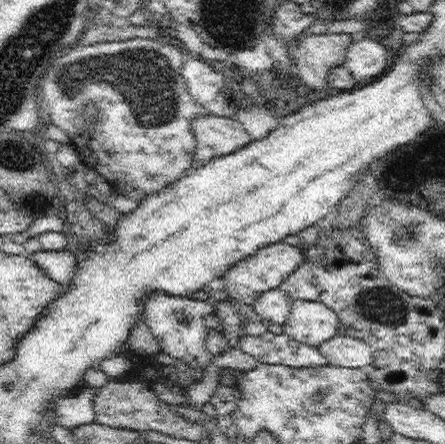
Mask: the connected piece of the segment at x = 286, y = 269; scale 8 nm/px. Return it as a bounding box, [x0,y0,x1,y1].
[224,242,307,309]

